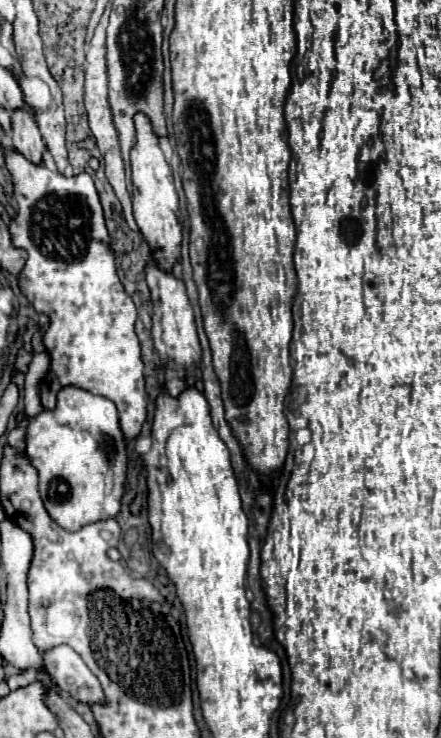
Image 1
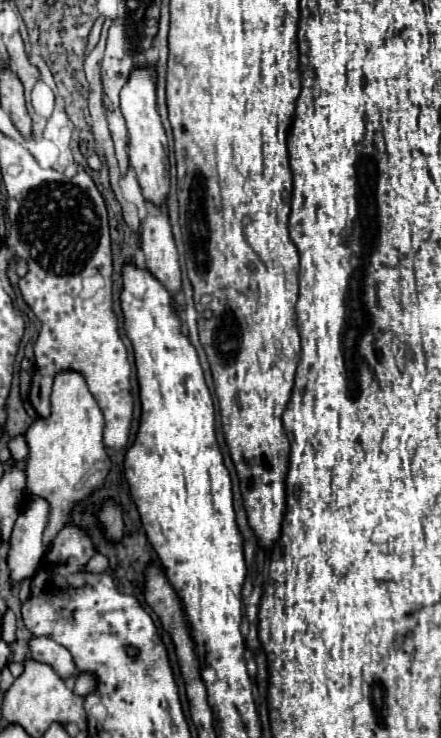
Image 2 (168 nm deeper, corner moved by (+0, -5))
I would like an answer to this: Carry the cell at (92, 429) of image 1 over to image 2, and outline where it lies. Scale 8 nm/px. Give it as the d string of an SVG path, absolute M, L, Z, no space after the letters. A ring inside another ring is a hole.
M70 370L70 372L60 372L60 374L56 374L56 378L54 378L54 388L52 388L52 414L50 414L48 418L38 418L38 420L34 420L32 426L26 430L26 442L28 442L28 448L30 448L30 454L28 454L28 468L26 468L26 474L28 474L26 488L28 488L28 494L40 496L40 498L44 498L44 500L50 504L50 520L48 520L48 526L46 526L46 530L44 530L44 542L48 542L48 546L50 546L50 542L54 540L54 536L70 522L70 514L72 514L74 506L76 506L78 502L86 500L92 492L100 490L100 488L104 486L104 482L106 482L106 476L108 476L108 472L110 472L110 468L112 468L112 460L110 460L110 456L108 456L108 452L106 452L106 446L104 446L104 442L102 442L102 434L104 434L104 416L102 416L102 410L100 410L100 406L96 404L94 396L88 392L88 386L86 386L86 382L84 382L84 378L82 378L78 372L72 372L72 370Z

